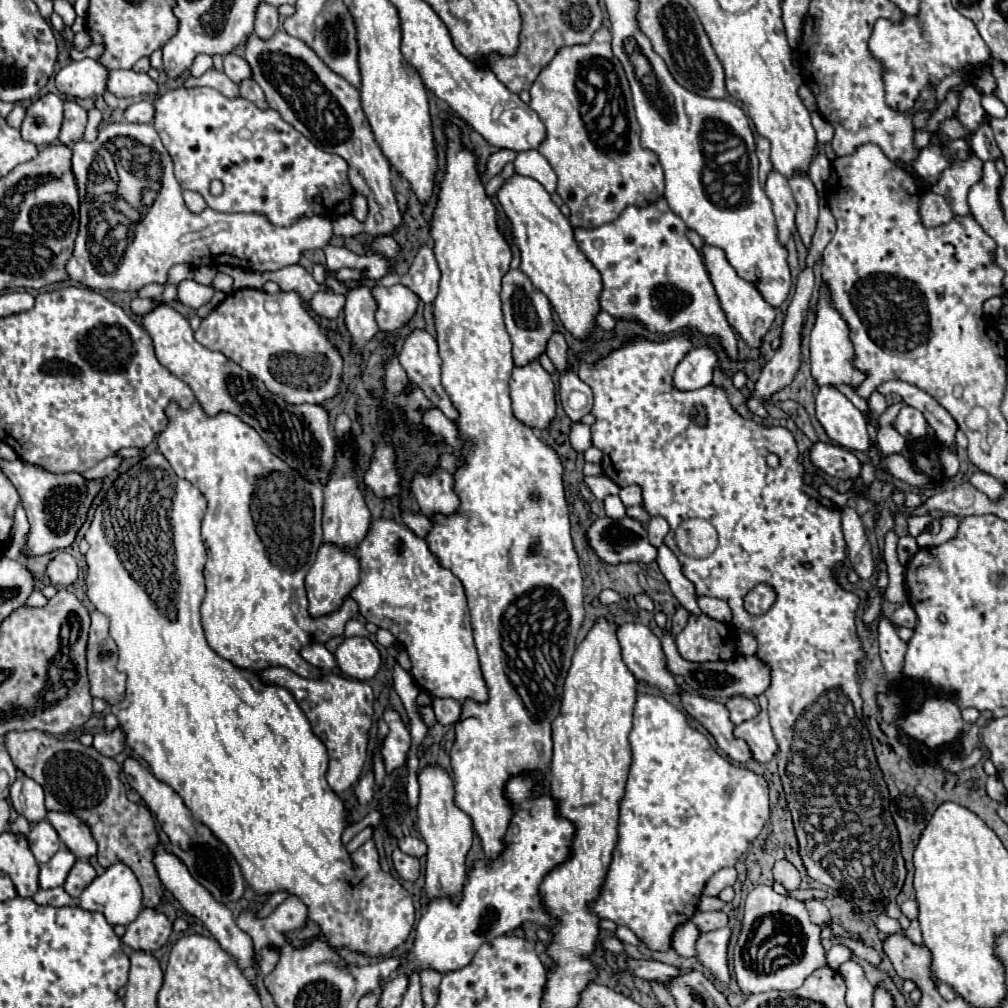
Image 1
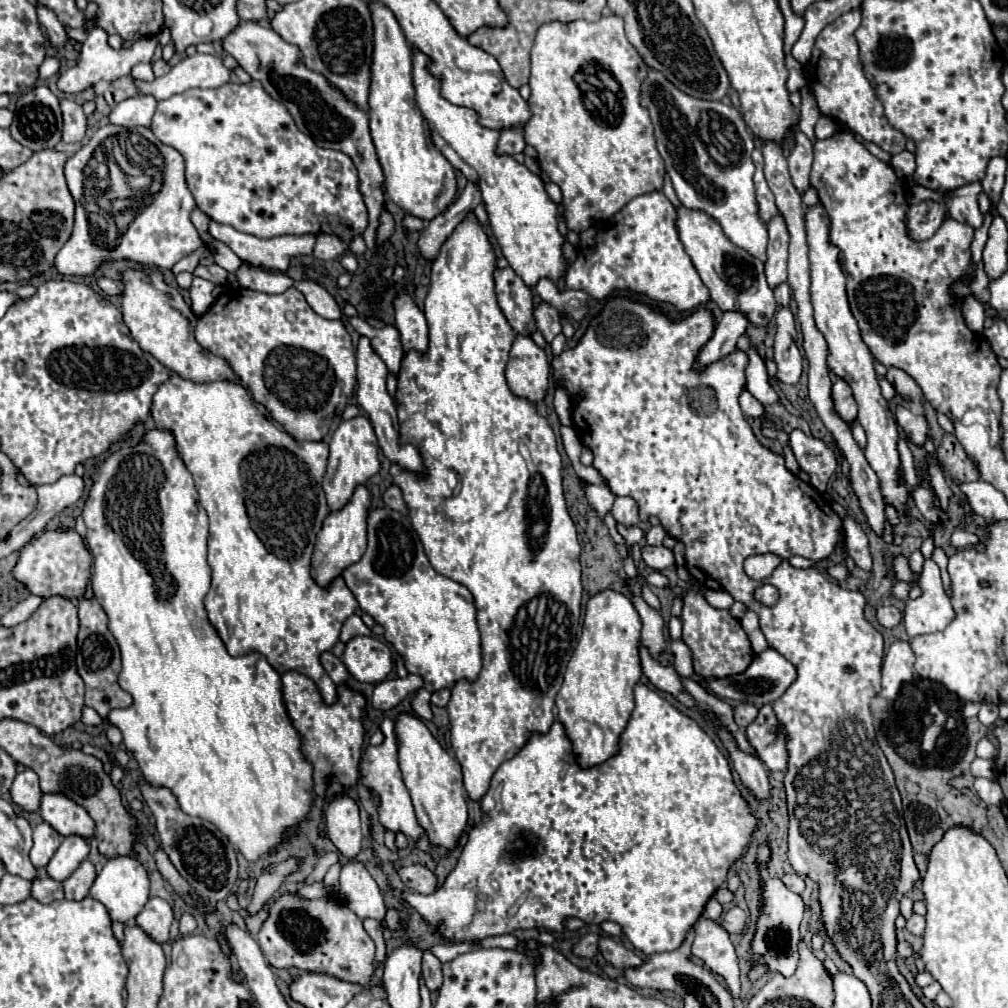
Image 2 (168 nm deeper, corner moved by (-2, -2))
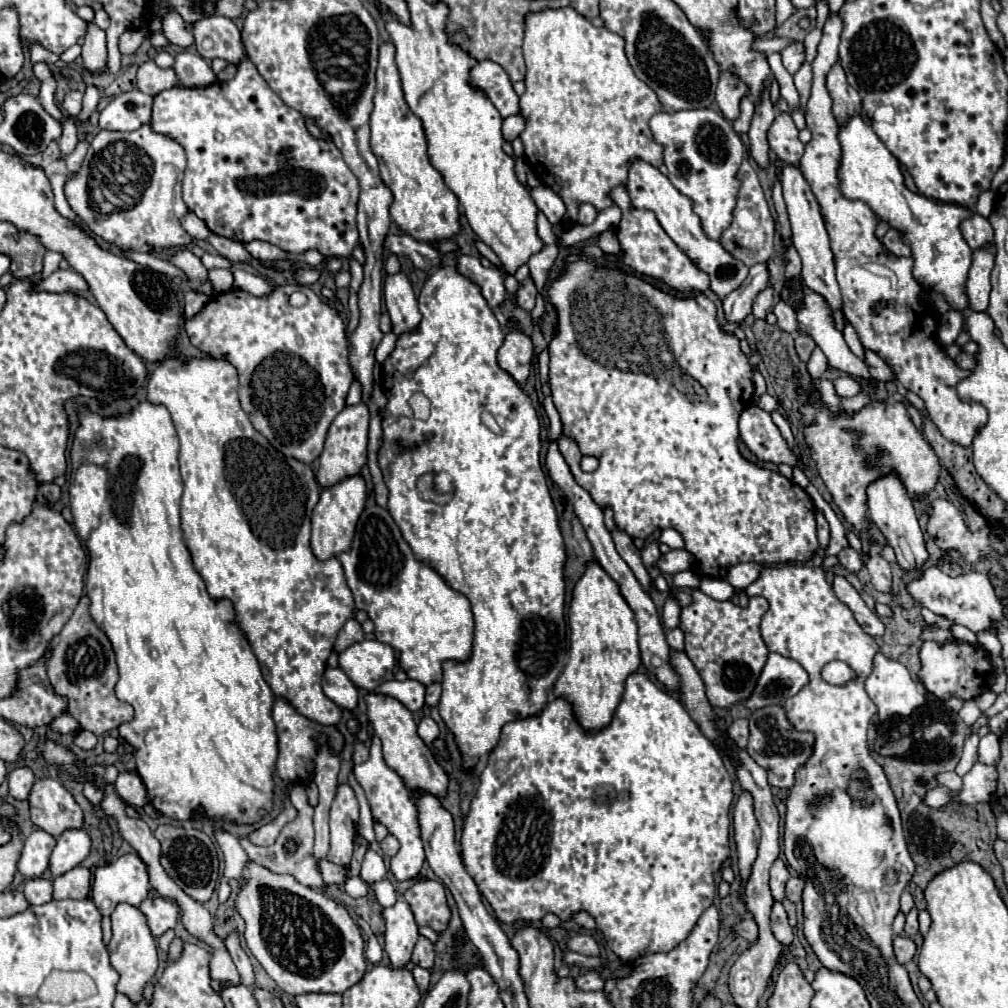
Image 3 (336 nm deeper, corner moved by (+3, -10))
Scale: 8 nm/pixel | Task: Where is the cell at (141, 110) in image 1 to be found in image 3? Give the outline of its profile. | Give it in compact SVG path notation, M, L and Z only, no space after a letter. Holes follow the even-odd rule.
M141 90L123 92L113 98L99 116L99 128L103 130L137 130L151 120L153 98Z

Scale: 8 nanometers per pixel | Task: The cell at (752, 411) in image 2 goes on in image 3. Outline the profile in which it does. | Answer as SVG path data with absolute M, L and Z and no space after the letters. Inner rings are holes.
M749 406L739 416L739 432L745 444L759 460L799 466L799 458L793 454L779 428L773 424L769 412L759 406Z

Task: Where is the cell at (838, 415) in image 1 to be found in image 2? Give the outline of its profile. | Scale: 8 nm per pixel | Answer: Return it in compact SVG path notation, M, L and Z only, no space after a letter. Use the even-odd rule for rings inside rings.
M836 380L832 386L832 394L834 394L834 406L838 406L838 414L842 414L842 418L846 418L846 422L852 422L858 414L856 408L856 400L852 396L852 388L846 380Z

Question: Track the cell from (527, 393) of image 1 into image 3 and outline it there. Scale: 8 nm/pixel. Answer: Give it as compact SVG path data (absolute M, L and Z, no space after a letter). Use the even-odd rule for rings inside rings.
M513 330L505 336L503 346L499 348L499 366L517 382L525 384L531 374L531 362L535 356L535 348L529 336L519 330Z

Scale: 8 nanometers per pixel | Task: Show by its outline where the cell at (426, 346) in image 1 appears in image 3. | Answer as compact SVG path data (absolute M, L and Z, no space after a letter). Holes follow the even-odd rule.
M387 274L385 276L383 298L385 298L387 314L391 318L393 332L397 336L417 330L417 326L421 324L421 312L417 308L413 288L405 274L393 274L393 276Z

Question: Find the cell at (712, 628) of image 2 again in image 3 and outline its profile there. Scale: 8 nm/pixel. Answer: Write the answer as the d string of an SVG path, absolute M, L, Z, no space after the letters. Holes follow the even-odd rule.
M693 590L693 602L681 610L679 628L685 634L685 652L695 664L705 684L705 694L711 706L731 706L745 700L767 660L769 650L759 634L761 614L769 608L763 596L749 598L749 606L741 608L733 602L717 602L701 590Z

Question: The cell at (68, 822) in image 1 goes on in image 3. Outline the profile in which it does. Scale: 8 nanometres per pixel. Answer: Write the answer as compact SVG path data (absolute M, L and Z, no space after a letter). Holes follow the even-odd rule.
M39 780L29 794L29 806L31 822L55 838L65 830L83 828L83 812L59 780Z

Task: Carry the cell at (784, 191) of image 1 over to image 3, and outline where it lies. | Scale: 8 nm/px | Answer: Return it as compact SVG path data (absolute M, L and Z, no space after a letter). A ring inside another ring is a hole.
M771 284L765 290L761 290L761 294L757 294L757 298L753 300L753 316L755 318L765 318L765 314L773 306L773 300L775 300L773 296L775 296L775 290Z

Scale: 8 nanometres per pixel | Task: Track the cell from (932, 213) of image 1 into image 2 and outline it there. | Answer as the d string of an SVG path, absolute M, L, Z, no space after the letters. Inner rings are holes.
M920 202L908 208L906 212L906 230L908 236L916 242L928 240L936 234L940 224L946 220L946 208L938 202Z

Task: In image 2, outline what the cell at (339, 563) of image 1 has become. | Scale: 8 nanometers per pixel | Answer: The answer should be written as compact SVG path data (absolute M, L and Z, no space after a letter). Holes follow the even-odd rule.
M356 486L352 498L340 508L328 512L322 522L322 530L318 532L314 554L312 554L312 576L320 586L328 586L330 580L342 574L350 562L358 562L366 550L366 514L370 504L370 492L366 486Z

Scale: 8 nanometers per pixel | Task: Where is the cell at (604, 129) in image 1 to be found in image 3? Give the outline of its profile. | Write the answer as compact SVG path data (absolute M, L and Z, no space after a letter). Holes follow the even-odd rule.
M573 8L543 10L527 16L523 54L527 64L527 90L521 96L525 130L519 138L523 140L531 170L565 202L567 212L563 220L575 224L581 204L593 204L599 212L613 206L615 202L609 198L609 190L625 186L629 162L641 158L651 166L663 164L663 146L653 140L649 130L649 120L661 110L661 104L657 94L635 76L623 52L623 38L619 34L613 34L607 28L595 28Z

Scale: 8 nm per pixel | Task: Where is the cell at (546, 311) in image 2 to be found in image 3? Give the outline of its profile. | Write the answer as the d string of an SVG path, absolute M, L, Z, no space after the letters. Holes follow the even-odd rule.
M527 280L525 284L519 286L519 292L517 292L517 304L519 304L523 310L531 312L531 310L535 308L535 296L537 296L535 284L533 284L533 280Z

